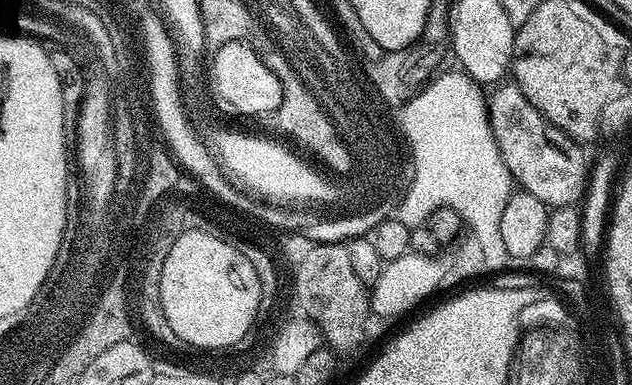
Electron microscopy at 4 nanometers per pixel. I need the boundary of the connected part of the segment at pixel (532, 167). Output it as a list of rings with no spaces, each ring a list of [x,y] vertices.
[[[498,85],[494,89],[498,90],[488,95],[488,112],[491,132],[514,183],[531,196],[539,196],[550,208],[577,206],[585,196],[591,169],[590,163],[585,163],[586,147],[552,126],[518,86],[505,85]]]

